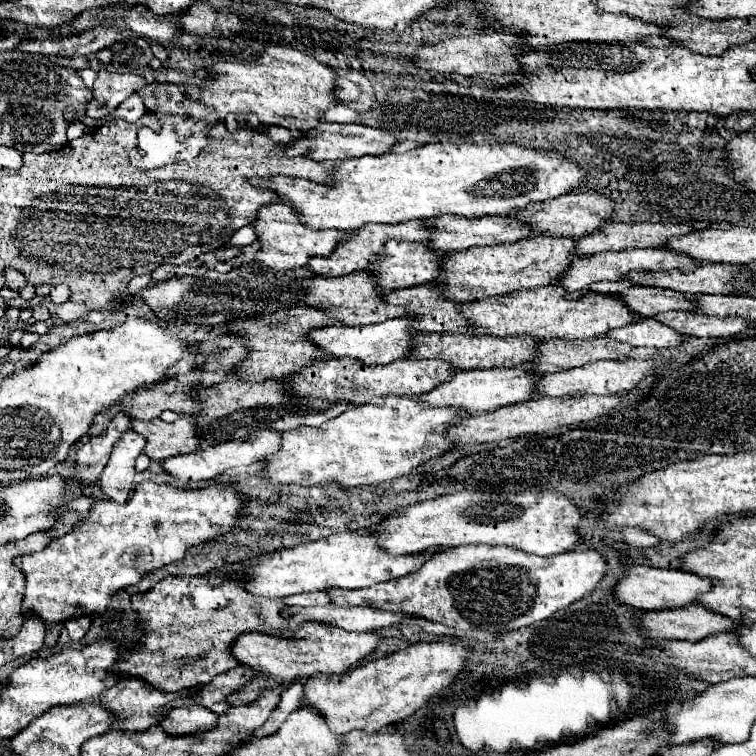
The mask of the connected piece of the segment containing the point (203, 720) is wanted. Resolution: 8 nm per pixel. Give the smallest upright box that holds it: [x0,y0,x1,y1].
[160,703,218,735]

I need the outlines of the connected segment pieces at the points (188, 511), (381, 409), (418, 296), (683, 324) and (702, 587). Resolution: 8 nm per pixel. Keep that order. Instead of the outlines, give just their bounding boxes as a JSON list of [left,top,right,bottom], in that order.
[[14,481,242,625],[260,397,458,487],[382,283,468,333],[652,311,752,337],[614,565,710,611]]

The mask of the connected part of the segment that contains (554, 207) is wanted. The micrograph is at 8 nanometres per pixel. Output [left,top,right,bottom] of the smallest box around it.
[510,193,614,237]

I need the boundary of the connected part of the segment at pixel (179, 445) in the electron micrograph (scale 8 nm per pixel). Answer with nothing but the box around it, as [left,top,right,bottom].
[130,415,200,461]

